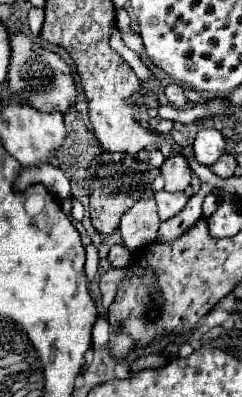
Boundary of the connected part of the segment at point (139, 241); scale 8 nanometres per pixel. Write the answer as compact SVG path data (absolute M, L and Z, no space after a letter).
M154 197L138 199L120 219L120 237L122 243L134 251L140 245L148 245L148 241L156 241L160 219L156 213Z

